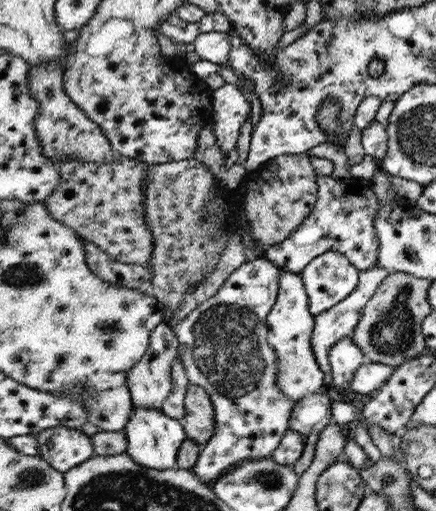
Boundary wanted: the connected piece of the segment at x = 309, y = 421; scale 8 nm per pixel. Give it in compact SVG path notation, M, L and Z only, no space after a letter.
M327 392L309 393L294 405L289 430L310 436L322 432L332 422L332 399Z

